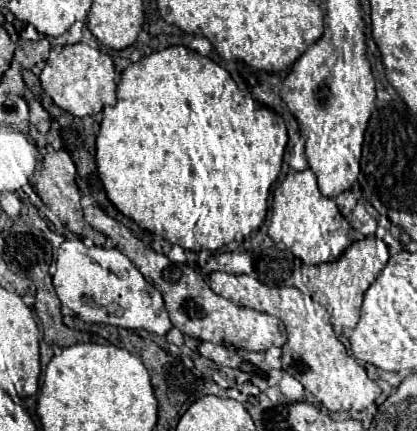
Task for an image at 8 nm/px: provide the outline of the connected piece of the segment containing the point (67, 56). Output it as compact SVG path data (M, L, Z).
M87 43L65 45L55 57L47 59L41 75L43 91L67 113L75 117L87 117L99 113L105 105L117 102L117 72L111 57L99 48L93 48Z

